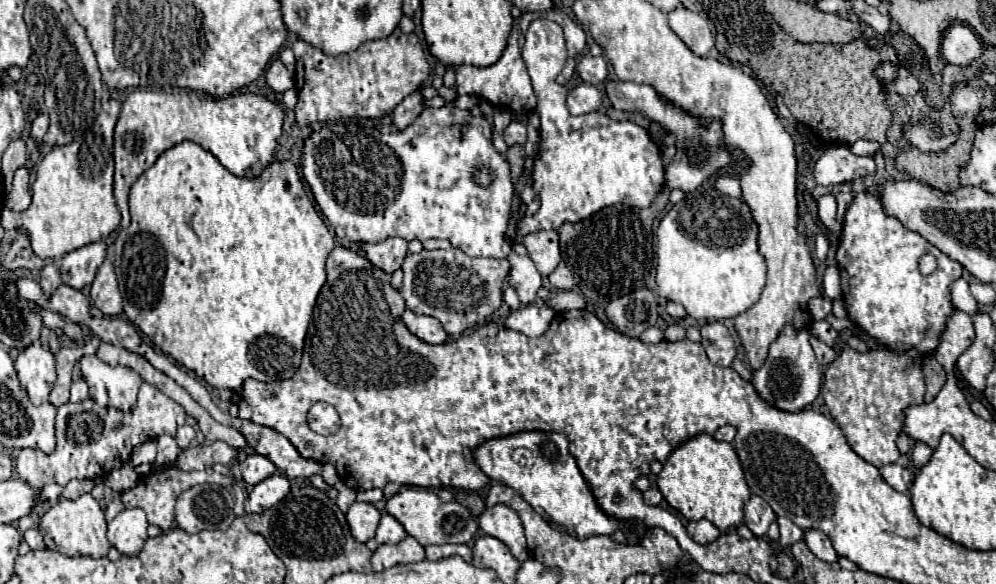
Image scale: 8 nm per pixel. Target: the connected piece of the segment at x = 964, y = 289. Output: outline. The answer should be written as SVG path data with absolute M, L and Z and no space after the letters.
M960 278L960 280L956 280L952 284L952 302L954 302L954 306L958 310L962 310L962 312L966 312L970 316L974 316L974 314L980 312L978 302L970 294L970 286L968 286L968 282L964 278Z

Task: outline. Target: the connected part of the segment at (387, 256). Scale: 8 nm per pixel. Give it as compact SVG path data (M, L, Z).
M388 238L378 244L356 244L356 252L364 252L362 256L368 258L374 266L382 268L384 272L392 274L404 262L408 242L402 238Z

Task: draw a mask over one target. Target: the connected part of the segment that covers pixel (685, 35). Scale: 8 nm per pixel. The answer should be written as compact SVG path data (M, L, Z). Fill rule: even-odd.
M682 4L668 14L670 28L680 36L680 40L696 54L708 56L714 48L714 34L706 20L702 20L696 12L686 10Z

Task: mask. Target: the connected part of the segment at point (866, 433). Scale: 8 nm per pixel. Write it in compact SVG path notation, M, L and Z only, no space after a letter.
M840 332L840 354L824 372L822 396L832 418L842 428L852 450L866 462L882 468L900 458L896 438L904 412L912 404L924 402L924 376L916 352L894 354L890 350L870 350L866 354L848 346L848 336Z

